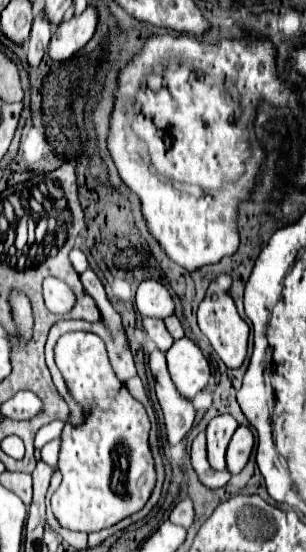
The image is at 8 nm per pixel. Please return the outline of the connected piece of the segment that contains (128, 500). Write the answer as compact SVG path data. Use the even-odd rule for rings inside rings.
M74 331L60 337L56 343L56 365L64 377L66 389L72 399L84 409L84 421L78 425L66 423L60 435L58 469L62 473L62 483L52 495L52 513L64 529L70 531L100 531L124 517L140 511L148 501L154 483L154 461L148 447L150 419L140 401L136 401L124 383L110 369L110 359L104 341L88 331Z

